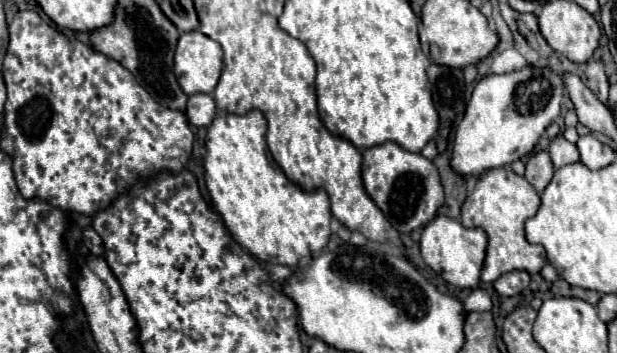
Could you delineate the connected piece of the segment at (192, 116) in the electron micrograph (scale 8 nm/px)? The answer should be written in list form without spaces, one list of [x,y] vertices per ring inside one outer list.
[[[193,94],[187,102],[187,118],[193,126],[209,126],[217,114],[211,94]]]

